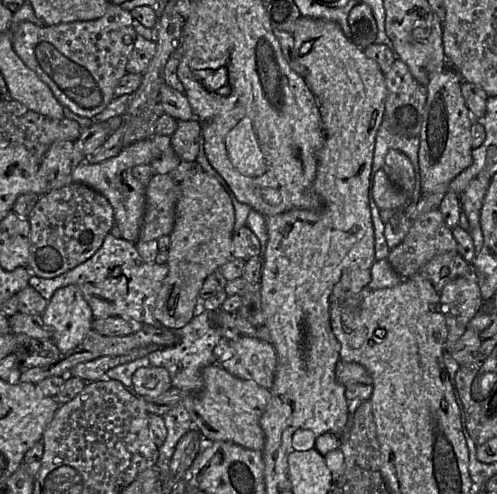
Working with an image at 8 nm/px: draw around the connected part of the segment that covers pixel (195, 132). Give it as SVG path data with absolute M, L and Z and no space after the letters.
M195 119L177 121L176 130L170 136L171 147L180 160L194 162L199 150L201 136L199 122Z

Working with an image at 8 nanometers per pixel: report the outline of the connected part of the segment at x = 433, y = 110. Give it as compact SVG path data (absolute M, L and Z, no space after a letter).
M446 66L433 74L426 86L426 103L423 122L419 134L418 166L421 179L421 194L434 193L441 185L450 182L472 164L471 127L473 118L468 110L461 92L463 80L458 72Z

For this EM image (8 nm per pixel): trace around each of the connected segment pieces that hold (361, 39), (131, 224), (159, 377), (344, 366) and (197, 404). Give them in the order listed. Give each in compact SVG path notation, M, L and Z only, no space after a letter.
M364 3L356 4L348 15L350 38L354 45L365 49L375 43L377 26L370 7Z
M152 139L135 142L122 149L120 154L102 163L89 164L86 158L72 172L73 183L86 185L102 194L110 203L114 212L115 224L119 227L122 238L135 243L145 213L146 187L132 175L132 169L142 164L150 164L161 154Z
M154 366L138 368L132 376L132 383L133 392L143 397L157 397L172 387L168 371Z
M339 360L335 366L337 381L345 387L345 397L353 404L368 401L373 391L373 379L359 363Z
M219 363L204 367L202 378L203 388L196 395L191 410L193 427L200 431L206 442L228 441L250 450L262 451L265 438L259 420L271 400L270 390L253 380L233 376Z

